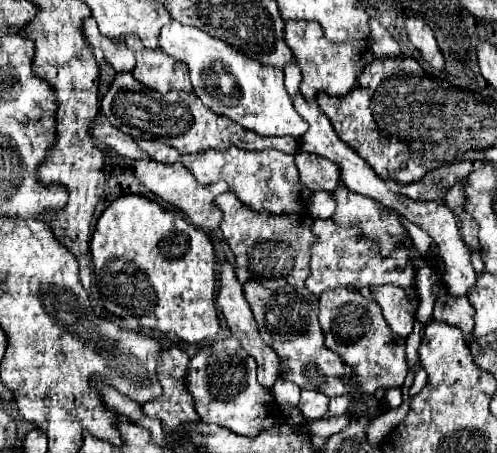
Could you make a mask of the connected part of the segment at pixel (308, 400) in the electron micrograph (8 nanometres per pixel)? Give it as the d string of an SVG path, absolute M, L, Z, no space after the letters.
M303 390L297 408L305 418L323 418L327 414L327 406L329 406L329 398L323 392Z

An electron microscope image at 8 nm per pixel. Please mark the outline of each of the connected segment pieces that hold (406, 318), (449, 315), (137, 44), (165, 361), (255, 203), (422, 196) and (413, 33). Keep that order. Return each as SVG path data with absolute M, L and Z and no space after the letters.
M393 284L369 288L369 296L381 306L389 328L397 336L407 338L413 330L415 312L419 308L419 296L409 296L405 288L397 288Z
M441 292L435 302L433 318L459 326L465 336L473 330L473 306L467 298L451 298L447 292Z
M137 36L125 38L125 44L137 56L133 76L139 82L143 82L145 86L155 88L155 90L161 90L167 86L169 86L169 90L187 90L187 92L191 90L191 82L189 82L185 64L173 60L165 52L147 50Z
M173 346L161 352L161 364L157 364L157 378L161 380L163 396L161 400L151 400L143 404L147 416L159 418L165 426L165 432L175 430L179 424L199 422L199 416L193 408L193 396L185 390L185 370L189 356L185 350Z
M227 148L225 152L197 152L195 160L189 164L191 174L199 184L215 184L219 180L227 182L231 192L249 208L265 210L269 214L291 214L305 212L311 192L299 186L299 172L295 166L295 156L279 150L265 152L241 152L239 148Z
M457 162L457 164L441 166L427 172L419 182L401 184L399 192L415 200L437 200L443 198L453 184L465 180L473 170L475 170L473 162Z
M409 18L409 20L405 22L405 28L407 28L407 38L409 38L409 42L421 52L421 56L423 56L433 68L443 70L443 68L445 68L443 52L441 52L441 48L437 46L435 34L433 34L433 30L425 24L425 20Z

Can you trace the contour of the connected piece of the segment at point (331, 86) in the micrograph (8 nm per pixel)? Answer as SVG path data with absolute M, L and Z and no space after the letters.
M285 22L285 40L295 54L297 66L301 68L301 94L305 96L305 100L309 100L309 104L315 104L321 92L337 98L347 96L353 90L353 84L365 70L365 66L375 60L375 54L367 42L329 42L325 40L323 30L317 22Z

